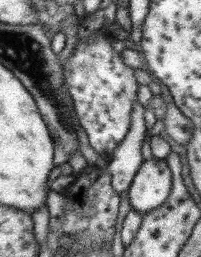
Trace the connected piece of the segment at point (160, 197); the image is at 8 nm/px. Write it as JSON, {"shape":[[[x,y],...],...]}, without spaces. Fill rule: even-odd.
{"shape":[[[146,159],[128,189],[131,206],[140,214],[150,213],[168,200],[171,187],[172,174],[166,159]]]}

